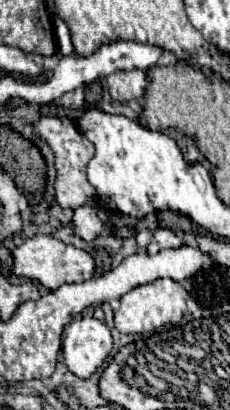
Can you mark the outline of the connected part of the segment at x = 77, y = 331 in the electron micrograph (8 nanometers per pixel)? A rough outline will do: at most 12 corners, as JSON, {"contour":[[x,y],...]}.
{"contour":[[79,316],[63,330],[63,362],[93,376],[113,348],[109,328]]}

